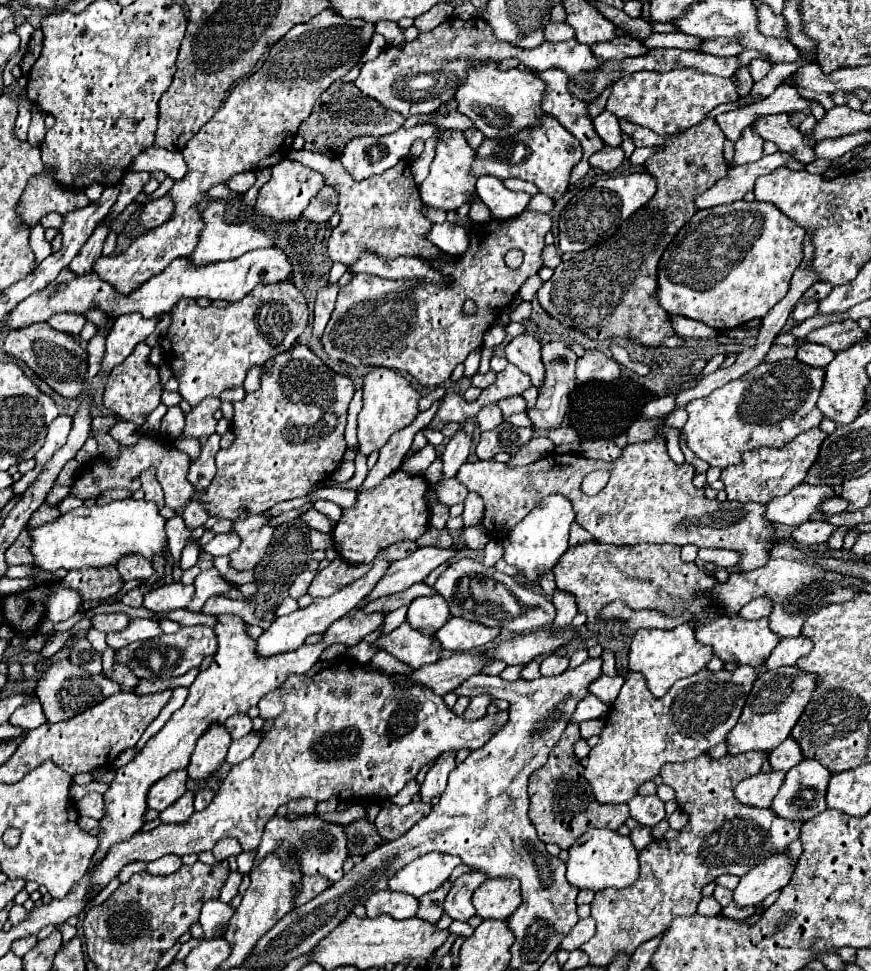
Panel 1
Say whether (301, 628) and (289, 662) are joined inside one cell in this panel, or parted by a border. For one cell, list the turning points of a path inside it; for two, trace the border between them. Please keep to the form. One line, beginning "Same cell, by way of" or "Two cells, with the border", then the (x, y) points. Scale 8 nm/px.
Two cells, with the border (256, 640), (257, 654), (265, 658), (296, 651), (296, 649), (305, 644)

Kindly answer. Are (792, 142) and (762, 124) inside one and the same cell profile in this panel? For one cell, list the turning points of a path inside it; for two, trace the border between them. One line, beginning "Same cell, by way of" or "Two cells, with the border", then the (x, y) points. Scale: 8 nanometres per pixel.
Same cell, by way of (777, 132)

